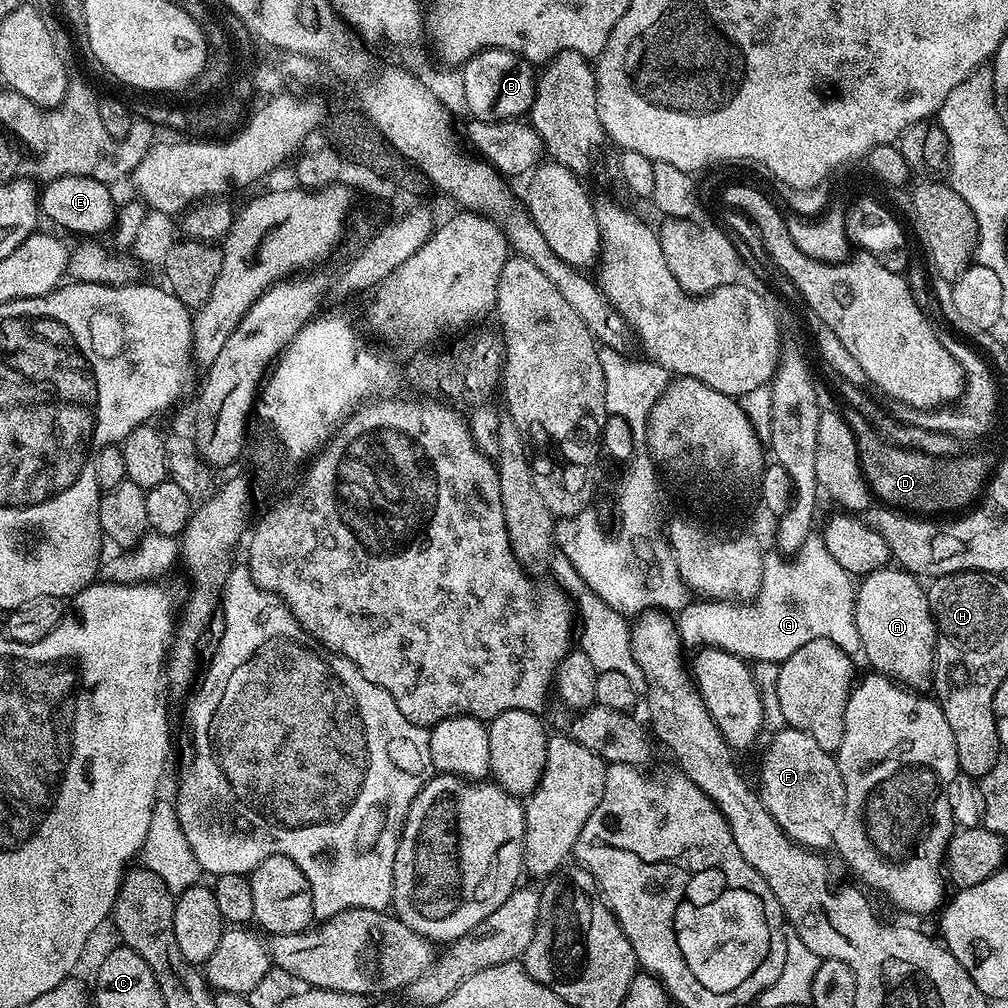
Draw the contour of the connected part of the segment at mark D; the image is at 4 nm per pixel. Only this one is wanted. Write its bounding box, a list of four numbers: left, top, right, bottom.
[846,411,994,518]

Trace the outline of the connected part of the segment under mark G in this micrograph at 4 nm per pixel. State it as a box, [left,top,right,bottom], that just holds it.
[676,534,861,664]

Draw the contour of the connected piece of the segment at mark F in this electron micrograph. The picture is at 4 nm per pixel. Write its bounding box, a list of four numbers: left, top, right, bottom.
[756,727,845,850]

